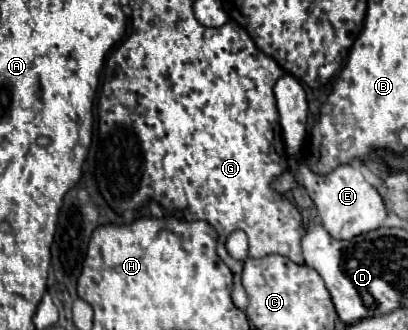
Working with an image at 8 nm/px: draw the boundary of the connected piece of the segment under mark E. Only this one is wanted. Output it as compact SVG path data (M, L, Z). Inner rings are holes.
M340 165L334 171L320 175L310 197L318 207L322 225L334 239L352 239L356 235L378 229L384 225L388 217L388 213L384 211L382 197L376 191L376 187L370 185L360 173L360 169L354 169L352 165Z

